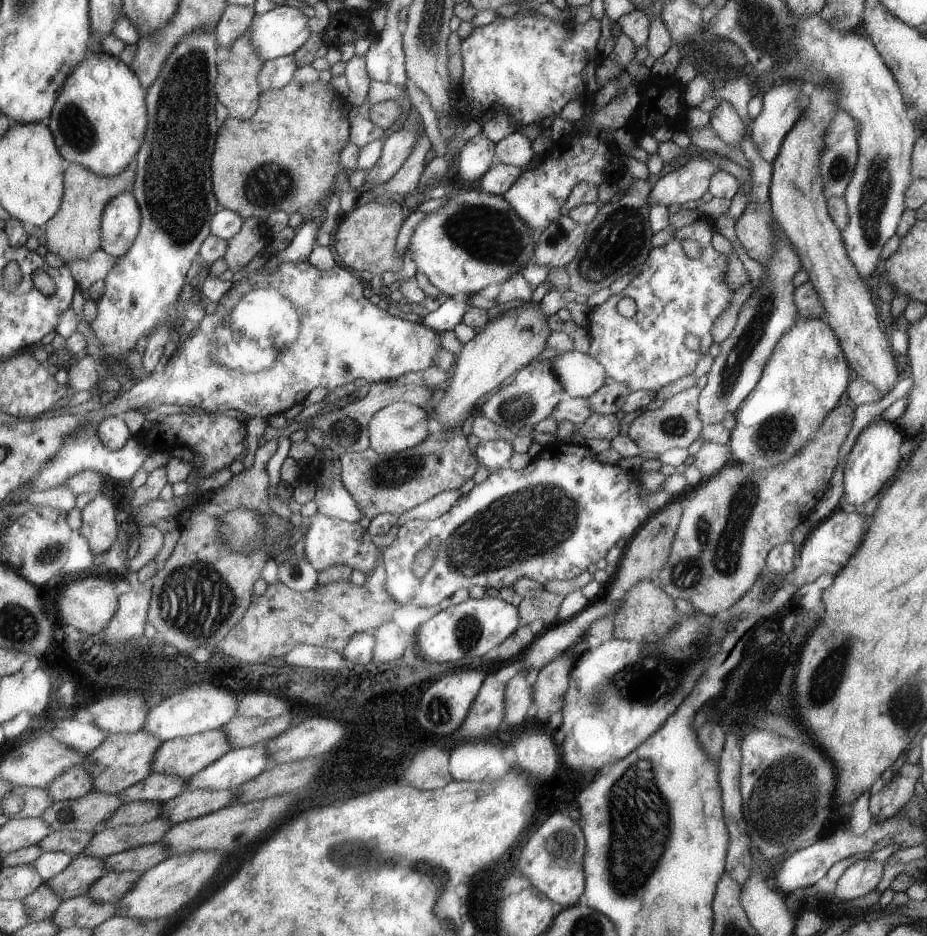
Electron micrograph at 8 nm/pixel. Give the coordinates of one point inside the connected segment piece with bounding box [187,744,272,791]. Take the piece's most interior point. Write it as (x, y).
(237, 766)

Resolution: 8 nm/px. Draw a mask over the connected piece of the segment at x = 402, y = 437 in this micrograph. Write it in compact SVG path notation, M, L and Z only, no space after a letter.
M396 401L376 411L367 429L369 447L383 455L412 448L433 431L425 407L404 401Z

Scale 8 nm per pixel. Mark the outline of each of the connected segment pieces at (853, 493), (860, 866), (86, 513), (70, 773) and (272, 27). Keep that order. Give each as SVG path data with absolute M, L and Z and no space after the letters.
M870 421L862 429L845 460L844 490L846 500L850 504L855 505L857 508L861 507L864 502L878 496L880 488L884 488L884 484L894 478L901 461L898 450L900 450L902 442L904 442L904 436L896 430L894 424L889 426L885 424L885 421Z
M868 859L851 864L840 875L833 899L840 898L846 902L872 892L882 878L883 868L883 862Z
M98 494L82 510L82 526L80 532L88 540L90 548L96 556L114 554L118 522L114 504L106 495Z
M82 765L60 773L50 785L47 786L53 802L71 801L91 792L94 788L93 778Z
M282 5L269 10L267 13L255 13L251 22L251 43L257 50L257 55L265 62L270 59L277 59L293 55L310 40L310 28L308 28L308 16L302 9L290 5Z

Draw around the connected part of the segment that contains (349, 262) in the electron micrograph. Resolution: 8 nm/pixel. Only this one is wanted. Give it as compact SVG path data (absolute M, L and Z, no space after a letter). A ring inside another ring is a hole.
M380 199L371 200L357 206L344 215L335 228L328 228L328 242L338 258L338 263L356 272L368 272L374 275L383 272L400 272L403 258L397 253L397 236L404 224L407 211L404 205L392 202L385 204Z

